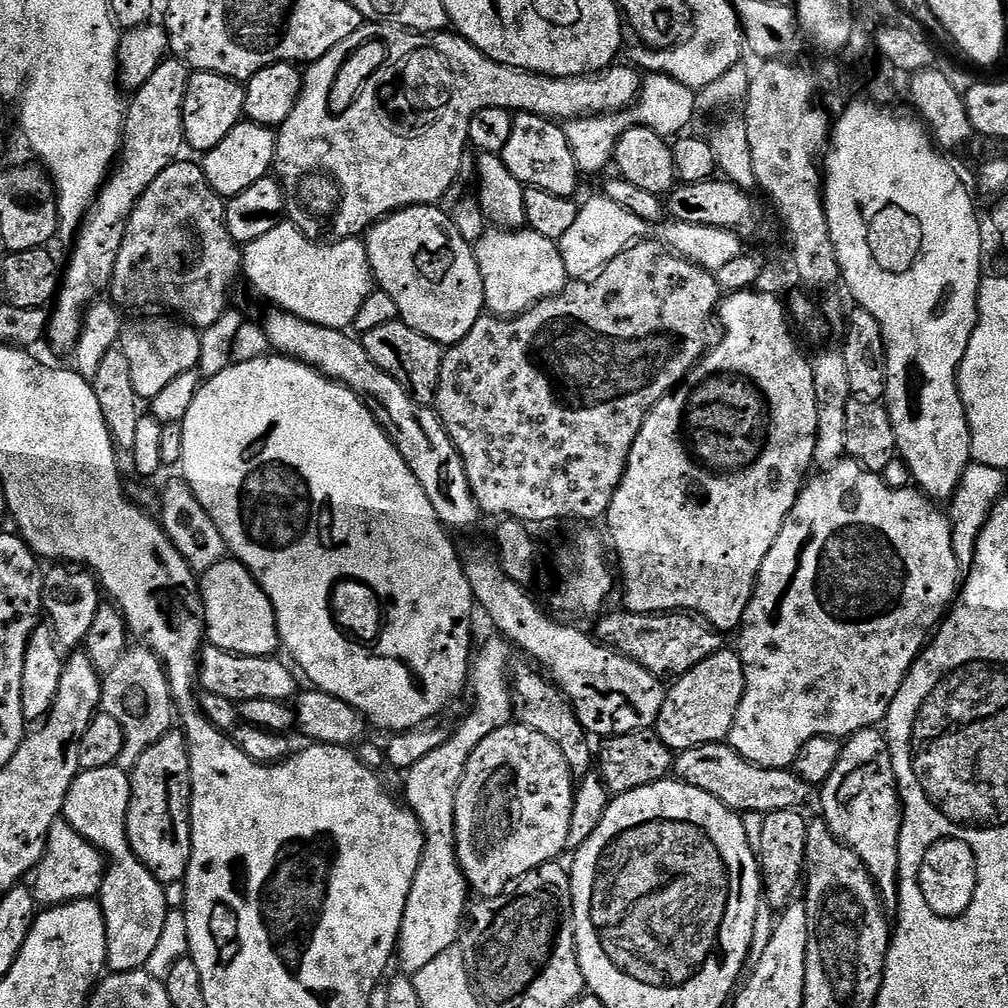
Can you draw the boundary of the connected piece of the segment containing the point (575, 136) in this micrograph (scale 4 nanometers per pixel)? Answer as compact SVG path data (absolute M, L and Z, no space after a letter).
M666 74L647 75L641 85L636 106L623 112L610 112L596 116L583 116L569 121L567 133L572 141L575 161L583 173L600 172L615 157L616 147L622 135L630 128L643 127L654 129L665 138L672 138L682 133L692 122L696 108L700 106L697 91Z

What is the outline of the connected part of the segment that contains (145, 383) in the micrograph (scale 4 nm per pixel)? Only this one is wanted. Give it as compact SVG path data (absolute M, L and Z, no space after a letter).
M161 316L130 325L122 334L120 347L130 358L130 372L133 375L134 390L140 397L151 400L174 378L193 371L201 358L201 333L191 325Z

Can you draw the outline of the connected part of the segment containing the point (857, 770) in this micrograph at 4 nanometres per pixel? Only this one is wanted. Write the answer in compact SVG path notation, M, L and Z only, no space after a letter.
M873 726L847 737L834 766L834 774L830 774L819 792L827 829L862 858L881 897L894 895L900 876L900 831L904 825L904 810L900 790L896 787L887 735Z

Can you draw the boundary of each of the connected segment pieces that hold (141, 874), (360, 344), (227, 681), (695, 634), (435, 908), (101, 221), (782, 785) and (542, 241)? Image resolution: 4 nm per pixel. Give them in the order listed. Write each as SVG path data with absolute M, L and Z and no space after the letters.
M119 766L85 768L74 778L62 813L82 838L86 838L107 860L98 903L104 911L108 939L107 967L112 972L139 972L154 954L162 938L162 926L170 911L165 885L134 854L128 841L128 811L132 778Z
M272 310L268 317L263 317L262 323L269 345L279 355L319 368L366 401L368 407L376 413L377 420L388 429L410 470L414 470L418 482L422 482L422 488L426 490L434 510L440 515L441 524L452 530L472 528L482 519L464 459L435 407L419 404L404 384L398 382L398 378L386 374L386 370L382 370L382 366L378 366L378 362L374 362L374 358L366 352L363 339L342 328L311 324L308 320L283 310Z
M208 644L200 649L198 657L200 684L204 687L203 691L207 695L230 698L237 702L253 700L254 698L291 701L298 692L298 687L296 688L297 673L276 659L275 655L239 656L236 652L227 652L218 646Z
M621 610L604 617L594 632L600 643L607 644L623 656L629 656L661 678L682 677L694 670L698 662L710 658L725 647L725 637L720 629L715 628L705 616L698 616L694 612L665 612L643 616L637 612Z
M503 635L489 638L484 650L475 657L470 672L470 686L476 690L476 709L465 718L464 725L449 735L438 749L426 754L420 762L407 770L404 777L404 796L407 807L420 819L424 830L424 857L418 874L412 883L410 898L400 927L398 964L405 973L414 974L422 966L430 966L438 954L457 947L460 927L464 924L464 912L470 908L468 879L460 868L456 853L456 799L462 778L468 769L472 755L478 746L494 730L513 723L512 702L514 688L510 683L510 666L514 648Z
M169 58L163 60L150 74L150 79L141 88L135 89L124 122L124 143L122 155L114 171L104 182L100 195L88 209L78 237L76 249L62 274L62 287L50 312L47 343L52 343L56 352L68 352L80 340L80 332L85 331L84 315L88 307L99 298L100 292L107 293L116 270L119 251L122 250L124 235L128 229L128 219L136 208L144 192L150 187L162 170L175 160L181 159L185 151L184 103L188 90L190 69L183 60Z
M728 742L687 748L675 759L674 772L683 783L710 793L737 814L767 814L791 808L800 810L805 807L803 804L810 792L810 786L796 771L758 766L742 758L742 754Z
M492 230L489 236L481 238L480 245L477 243L474 251L484 278L484 303L487 311L494 316L521 316L538 302L556 296L570 282L559 247L550 246L545 236L531 230Z

